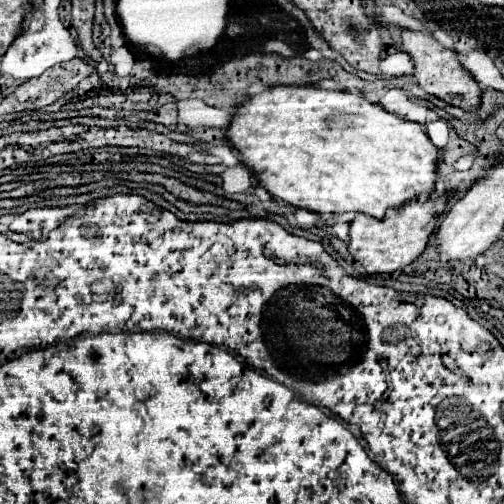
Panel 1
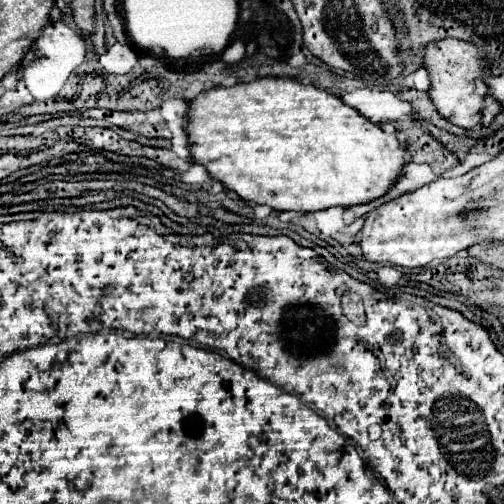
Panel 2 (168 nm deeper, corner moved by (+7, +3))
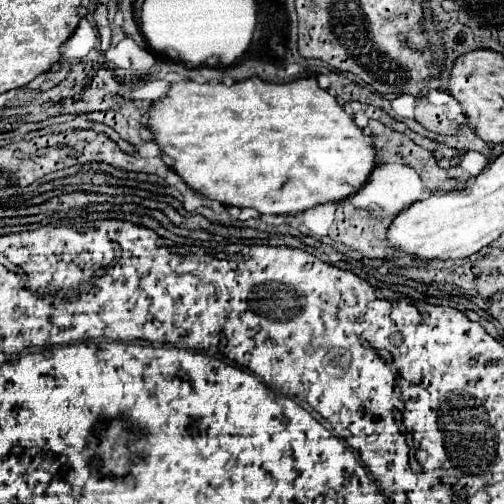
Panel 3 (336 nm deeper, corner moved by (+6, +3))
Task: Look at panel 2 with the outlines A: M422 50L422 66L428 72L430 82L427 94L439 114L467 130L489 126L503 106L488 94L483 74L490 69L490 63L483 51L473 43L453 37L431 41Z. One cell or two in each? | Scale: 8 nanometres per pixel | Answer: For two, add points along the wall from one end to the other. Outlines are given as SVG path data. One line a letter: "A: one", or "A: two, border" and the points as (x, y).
A: one

